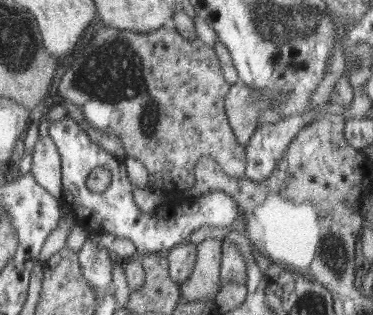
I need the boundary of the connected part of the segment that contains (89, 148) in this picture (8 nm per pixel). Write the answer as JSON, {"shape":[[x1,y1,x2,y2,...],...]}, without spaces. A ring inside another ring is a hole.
{"shape":[[64,116,61,120,49,122,48,136,60,154,62,205,73,214,76,222,86,232,95,234,114,234,117,238,126,238,132,241,136,251,142,254,166,253,175,246,182,246,188,242,190,233,201,226,227,228,239,218,239,208,236,200,223,191,208,193,192,202,182,202,180,210,174,206,160,206,146,213,136,204,136,196,132,196,132,184,128,182,126,168,120,160,112,154,102,150,98,144,90,140,90,136,80,128,80,124,72,120,72,116],[106,167,112,174,113,182,104,192,91,192,86,187,86,181,92,170]]}

